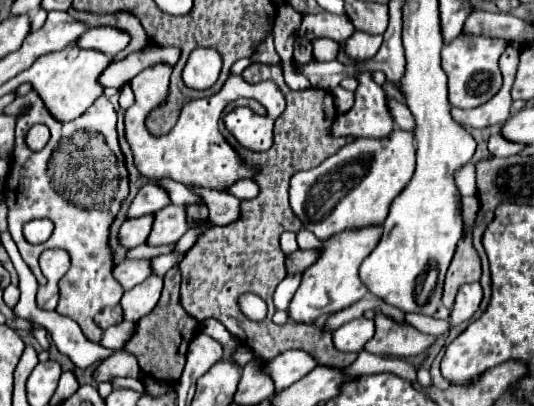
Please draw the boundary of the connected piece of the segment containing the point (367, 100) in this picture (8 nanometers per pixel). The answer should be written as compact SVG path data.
M360 73L356 79L360 81L356 89L356 103L348 113L336 119L332 135L334 137L354 135L354 137L372 137L372 139L390 137L396 125L384 89L370 79L370 73Z

